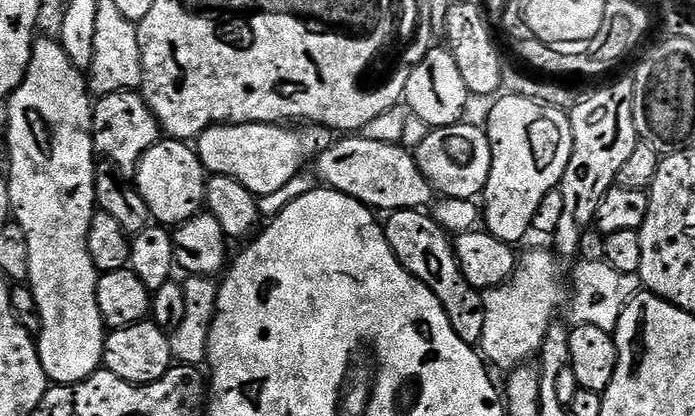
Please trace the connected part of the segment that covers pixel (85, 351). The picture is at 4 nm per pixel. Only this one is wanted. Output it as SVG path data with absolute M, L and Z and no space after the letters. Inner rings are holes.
M37 39L32 45L32 57L28 63L28 69L24 75L24 80L14 89L11 96L6 101L8 119L8 164L10 166L6 179L10 190L10 202L12 203L12 214L15 223L26 230L26 238L30 246L30 270L26 284L32 289L33 298L36 300L36 314L41 316L41 330L38 333L38 347L40 349L40 361L42 370L48 375L49 381L53 385L77 384L88 376L98 371L104 358L104 337L106 335L106 325L102 318L102 310L98 310L98 290L96 281L98 273L94 262L90 258L88 249L88 235L90 234L90 222L94 214L98 211L96 203L96 174L98 167L98 153L92 141L92 106L94 100L88 90L88 82L85 73L70 58L66 58L66 50L60 44L59 39L52 40Z

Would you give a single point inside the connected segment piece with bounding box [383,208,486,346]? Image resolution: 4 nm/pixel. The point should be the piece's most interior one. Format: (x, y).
(424, 249)

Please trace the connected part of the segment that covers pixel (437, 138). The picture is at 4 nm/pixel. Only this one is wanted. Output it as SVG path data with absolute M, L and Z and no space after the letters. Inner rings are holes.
M461 122L425 131L420 145L414 148L418 170L422 170L422 174L441 197L476 200L490 178L492 151L488 133L481 125L479 128L476 124L468 123Z

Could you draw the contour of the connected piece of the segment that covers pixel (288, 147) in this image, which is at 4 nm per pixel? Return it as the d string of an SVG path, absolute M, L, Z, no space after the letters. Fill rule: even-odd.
M216 124L208 128L195 141L194 147L205 169L213 176L234 178L246 186L253 196L259 198L282 190L286 182L305 171L304 163L311 161L331 146L334 142L332 129L323 126L281 126L280 124Z

